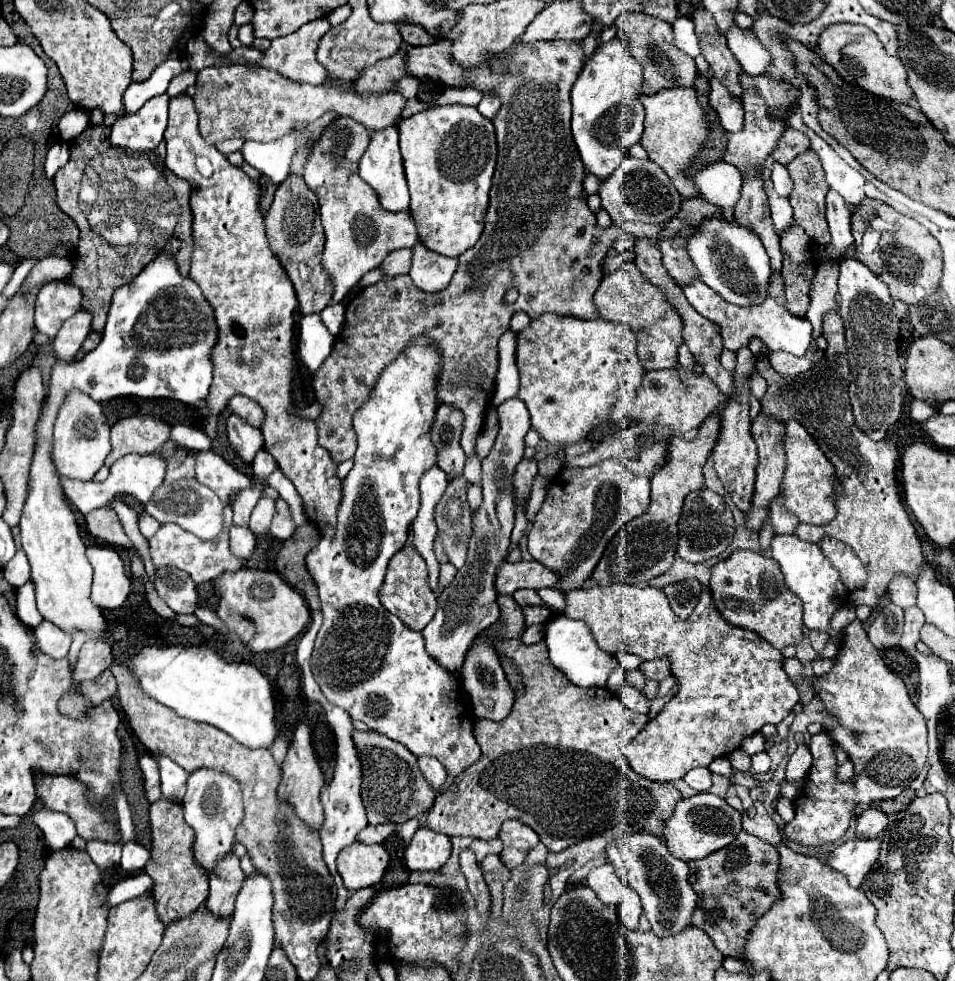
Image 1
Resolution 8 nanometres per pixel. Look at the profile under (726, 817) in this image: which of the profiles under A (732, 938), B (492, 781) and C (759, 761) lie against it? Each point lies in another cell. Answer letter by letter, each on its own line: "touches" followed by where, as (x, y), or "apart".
A: touches (715, 851)
B: touches (668, 817)
C: apart

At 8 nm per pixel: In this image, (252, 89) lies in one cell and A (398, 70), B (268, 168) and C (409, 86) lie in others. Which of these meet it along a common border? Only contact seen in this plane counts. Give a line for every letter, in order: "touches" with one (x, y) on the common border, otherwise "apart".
A: touches (371, 92)
B: touches (273, 140)
C: touches (399, 94)

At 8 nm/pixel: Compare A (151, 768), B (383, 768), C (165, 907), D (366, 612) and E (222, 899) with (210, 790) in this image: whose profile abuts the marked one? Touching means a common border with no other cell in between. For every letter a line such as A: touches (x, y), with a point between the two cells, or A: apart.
A: apart
B: apart
C: touches (193, 841)
D: apart
E: touches (219, 862)

